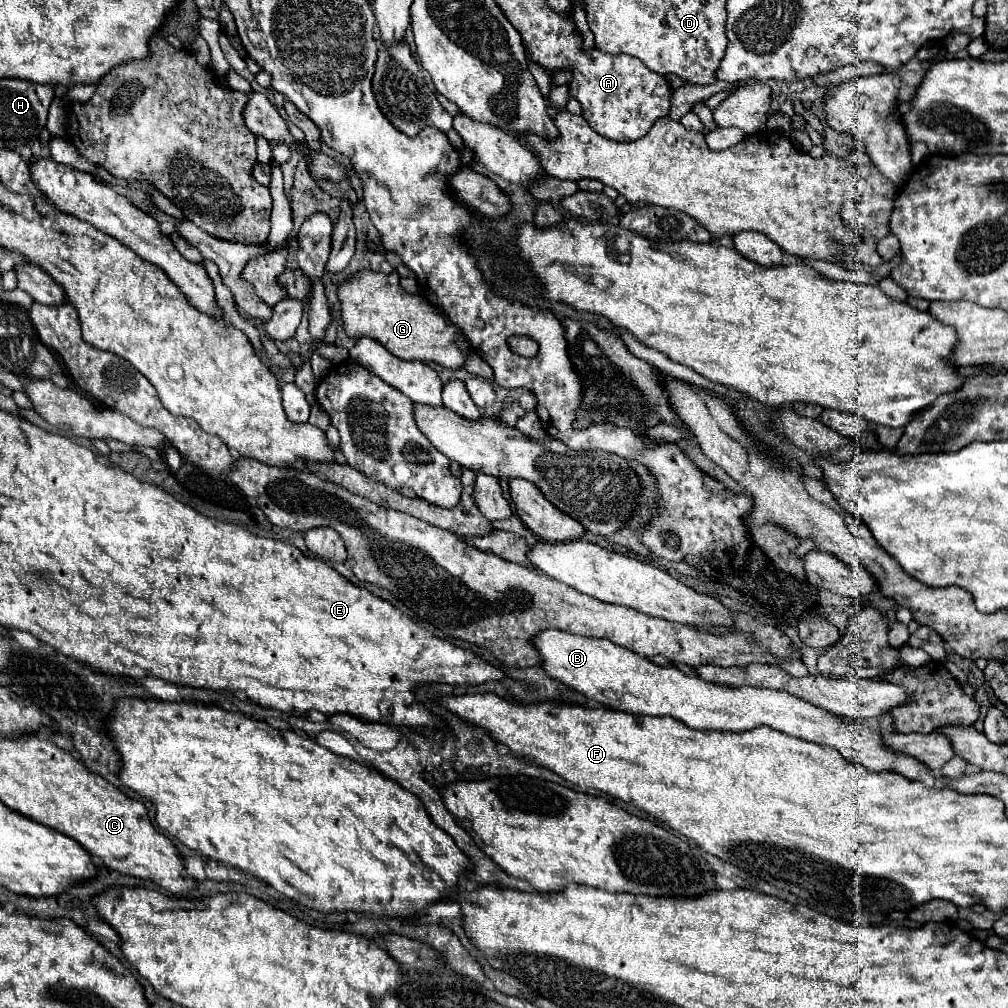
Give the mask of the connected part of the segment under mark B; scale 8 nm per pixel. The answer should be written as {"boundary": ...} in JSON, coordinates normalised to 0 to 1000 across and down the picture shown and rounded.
{"boundary":[[[541,624],[529,632],[529,644],[535,648],[535,660],[539,666],[574,686],[582,693],[594,695],[600,701],[616,703],[634,709],[654,709],[676,713],[682,721],[697,725],[743,725],[755,719],[763,719],[785,731],[793,731],[805,737],[822,739],[830,743],[838,753],[860,761],[862,765],[886,765],[898,769],[900,773],[914,775],[918,779],[928,779],[928,769],[902,753],[900,749],[888,749],[874,737],[874,727],[864,725],[854,717],[836,717],[834,711],[822,709],[813,701],[793,695],[789,689],[767,686],[767,684],[747,684],[747,682],[717,682],[709,678],[699,678],[695,672],[682,672],[670,662],[654,662],[642,652],[636,652],[616,640],[602,634],[574,632],[553,624]]]}

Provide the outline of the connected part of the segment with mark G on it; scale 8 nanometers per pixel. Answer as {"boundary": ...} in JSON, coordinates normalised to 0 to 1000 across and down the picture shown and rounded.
{"boundary":[[[358,267],[336,283],[334,297],[338,301],[338,316],[344,334],[372,336],[396,356],[432,358],[439,364],[453,366],[461,360],[461,354],[467,348],[461,332],[445,320],[436,305],[430,305],[418,293],[406,293],[398,287],[394,271],[382,273]]]}

